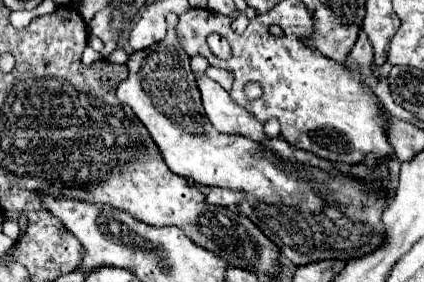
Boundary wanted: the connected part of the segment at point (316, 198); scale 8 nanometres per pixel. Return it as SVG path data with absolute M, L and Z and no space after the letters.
M170 16L168 34L164 40L130 54L126 62L128 78L122 80L116 88L118 100L128 104L136 118L148 128L166 166L174 174L192 178L194 182L204 186L240 188L246 194L246 200L238 204L240 212L246 214L252 222L256 222L256 226L280 248L280 252L294 266L328 258L338 258L346 262L372 252L372 248L376 248L376 244L380 242L380 232L384 232L380 224L380 214L386 204L368 204L368 210L364 210L364 204L360 204L360 200L364 200L364 196L360 196L362 182L348 180L348 184L336 184L336 180L328 180L328 176L324 176L320 168L312 168L312 164L292 164L286 160L276 160L272 152L264 152L254 140L246 140L238 134L216 132L216 128L212 128L212 124L204 116L200 90L190 68L190 58L176 40L174 24L176 16Z

